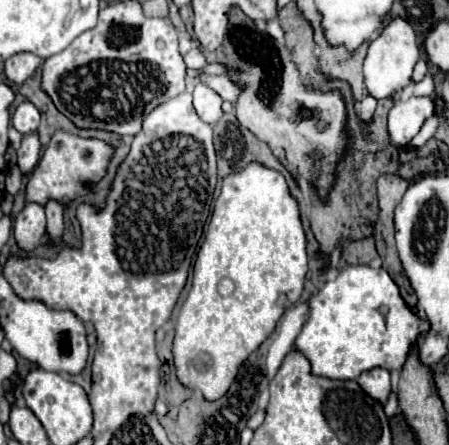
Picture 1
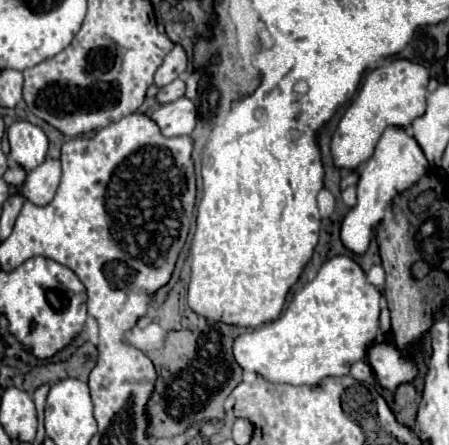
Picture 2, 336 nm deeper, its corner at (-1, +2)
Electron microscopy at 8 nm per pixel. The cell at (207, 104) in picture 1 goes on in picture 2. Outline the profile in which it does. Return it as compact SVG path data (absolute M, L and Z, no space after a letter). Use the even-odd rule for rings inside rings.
M182 96L172 104L156 108L150 118L158 124L162 136L188 136L196 126L196 108L188 98Z

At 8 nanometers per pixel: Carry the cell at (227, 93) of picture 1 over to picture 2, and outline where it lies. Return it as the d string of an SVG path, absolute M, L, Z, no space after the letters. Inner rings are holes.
M176 78L172 84L168 84L168 86L164 86L164 88L158 90L158 94L156 94L156 102L158 102L158 104L174 102L174 100L178 100L180 96L184 96L184 90L186 90L184 82Z

